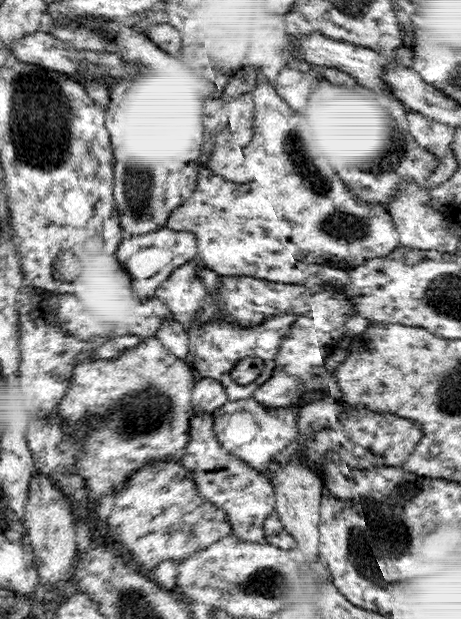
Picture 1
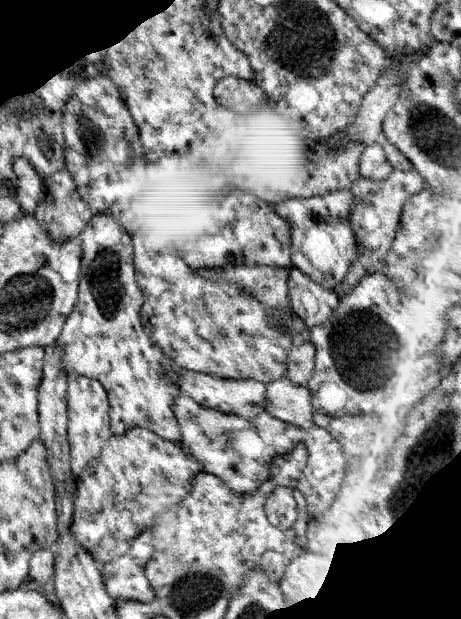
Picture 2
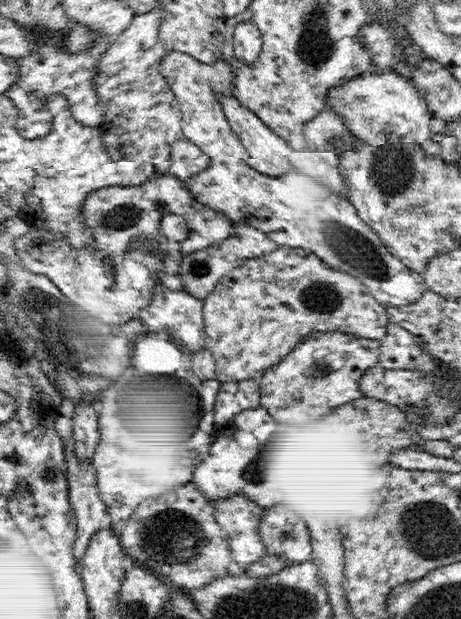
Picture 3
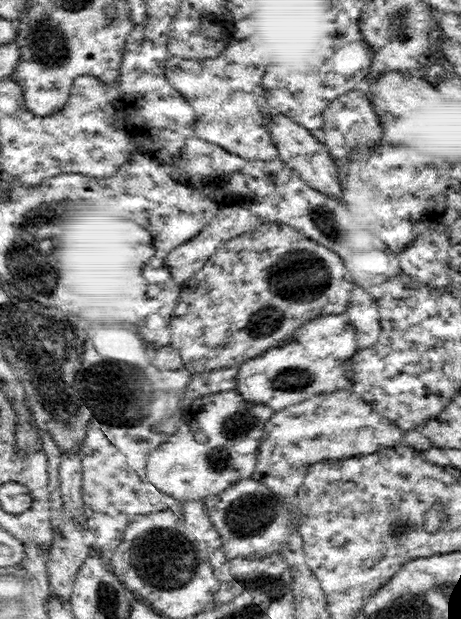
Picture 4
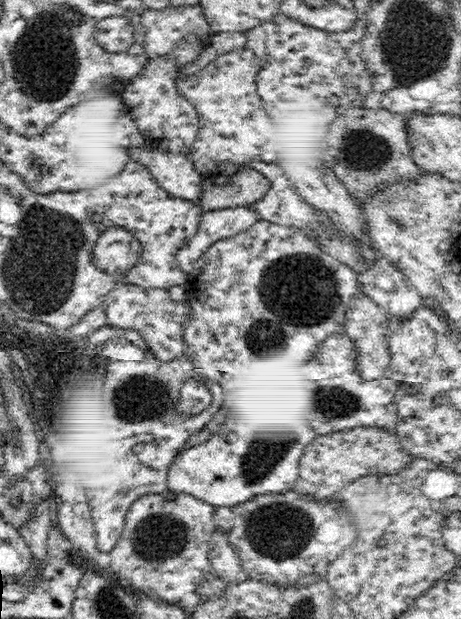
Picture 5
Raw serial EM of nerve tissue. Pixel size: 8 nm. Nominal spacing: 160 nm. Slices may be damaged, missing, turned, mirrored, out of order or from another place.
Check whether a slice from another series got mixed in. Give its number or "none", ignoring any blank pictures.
none

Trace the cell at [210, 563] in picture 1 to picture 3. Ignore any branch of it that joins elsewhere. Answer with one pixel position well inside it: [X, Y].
[292, 612]

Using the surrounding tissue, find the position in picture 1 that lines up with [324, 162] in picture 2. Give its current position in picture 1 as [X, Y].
[297, 483]

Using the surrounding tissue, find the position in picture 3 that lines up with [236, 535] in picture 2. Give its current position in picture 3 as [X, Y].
[67, 178]

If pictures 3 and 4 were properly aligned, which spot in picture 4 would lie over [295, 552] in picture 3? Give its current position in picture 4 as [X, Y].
[254, 529]

